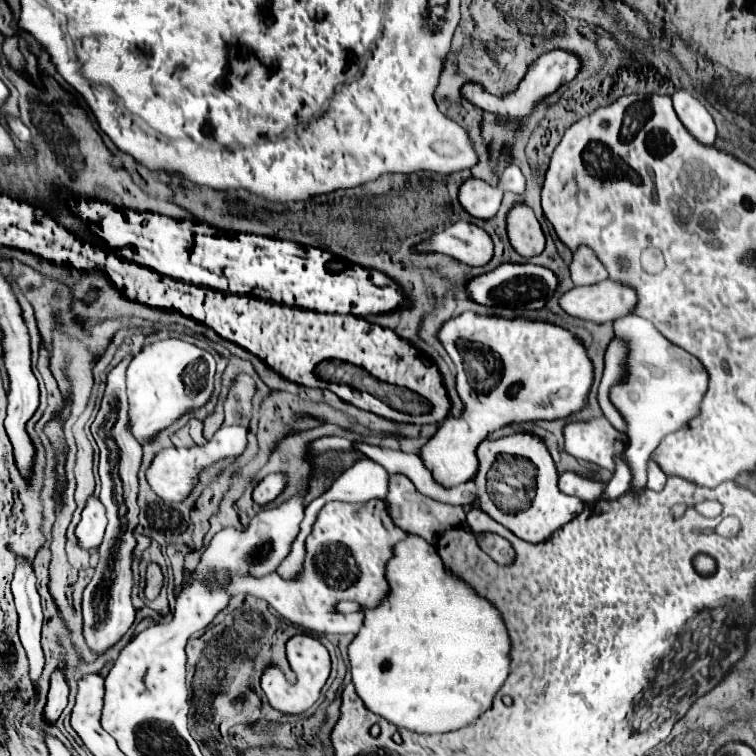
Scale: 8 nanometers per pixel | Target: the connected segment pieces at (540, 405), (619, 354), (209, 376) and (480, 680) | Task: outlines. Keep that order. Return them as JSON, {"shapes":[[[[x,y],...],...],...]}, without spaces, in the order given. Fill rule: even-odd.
{"shapes":[[[[463,313],[455,319],[449,319],[443,329],[439,331],[439,339],[443,347],[447,349],[449,357],[453,359],[457,367],[457,391],[459,397],[465,401],[465,415],[447,419],[437,433],[421,447],[421,461],[431,471],[433,479],[437,483],[443,483],[443,487],[455,487],[459,483],[469,481],[477,471],[477,457],[475,447],[493,431],[499,429],[511,421],[531,421],[531,419],[565,419],[579,411],[583,411],[589,405],[589,393],[595,381],[595,367],[589,359],[587,347],[577,339],[569,329],[559,327],[549,321],[533,321],[529,317],[503,317],[503,315],[477,315],[477,313]],[[465,341],[471,343],[477,349],[489,349],[493,351],[501,363],[503,369],[497,373],[487,375],[465,375],[463,371],[463,347]]],[[[611,339],[609,349],[605,353],[605,375],[599,383],[597,389],[597,401],[601,403],[601,409],[605,409],[605,417],[607,421],[617,429],[623,431],[627,435],[627,425],[623,425],[623,415],[619,415],[619,411],[615,411],[615,405],[609,399],[611,387],[623,381],[625,375],[625,363],[627,363],[627,343],[623,343],[623,339]]],[[[177,337],[159,339],[143,347],[127,369],[131,431],[139,443],[169,427],[189,407],[201,407],[213,393],[215,359],[209,351]]],[[[407,533],[407,539],[401,539],[395,545],[395,555],[391,557],[391,563],[387,563],[387,585],[391,587],[391,591],[387,591],[387,595],[383,597],[385,601],[379,603],[379,607],[375,607],[375,611],[367,611],[367,619],[363,621],[363,627],[359,629],[359,633],[355,635],[355,639],[349,645],[349,667],[351,667],[351,675],[353,675],[353,685],[355,691],[361,695],[361,701],[365,703],[365,707],[383,717],[385,721],[393,723],[395,727],[413,731],[413,733],[421,733],[421,735],[435,735],[435,733],[449,733],[449,731],[457,731],[461,727],[471,725],[475,719],[479,719],[479,715],[483,715],[483,711],[487,711],[487,707],[491,707],[499,687],[503,687],[503,683],[507,681],[507,675],[511,673],[509,663],[511,663],[511,639],[507,635],[507,627],[503,623],[503,617],[499,615],[499,609],[495,609],[493,603],[489,603],[489,599],[483,599],[481,595],[475,595],[475,591],[471,591],[469,585],[463,583],[463,579],[459,579],[459,575],[455,575],[453,571],[447,571],[443,567],[443,559],[439,559],[439,553],[435,551],[435,547],[431,543],[427,543],[421,535],[415,533]]]]}

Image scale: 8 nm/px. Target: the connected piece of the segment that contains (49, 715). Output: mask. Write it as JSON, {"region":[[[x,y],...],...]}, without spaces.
{"region":[[[55,671],[53,679],[51,679],[51,689],[49,689],[49,695],[47,695],[47,705],[45,705],[45,711],[43,711],[45,723],[49,723],[49,725],[57,723],[63,709],[67,707],[67,695],[69,695],[69,687],[63,679],[63,673]]]}

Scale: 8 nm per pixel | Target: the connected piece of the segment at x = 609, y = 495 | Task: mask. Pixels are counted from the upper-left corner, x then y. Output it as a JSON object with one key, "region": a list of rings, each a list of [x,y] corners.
{"region":[[[623,453],[615,455],[615,473],[613,473],[613,479],[607,483],[607,489],[605,489],[605,499],[615,499],[615,497],[621,497],[629,485],[631,485],[631,471],[623,459]]]}

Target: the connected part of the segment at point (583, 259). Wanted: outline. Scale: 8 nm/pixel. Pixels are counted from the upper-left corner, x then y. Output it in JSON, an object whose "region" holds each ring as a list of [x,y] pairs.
{"region":[[[587,247],[575,251],[569,271],[575,285],[593,285],[607,279],[607,269],[599,263],[599,259],[595,259],[595,253]]]}

